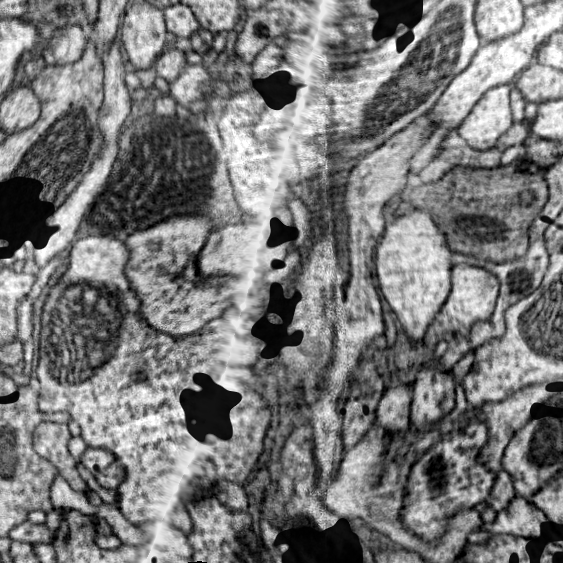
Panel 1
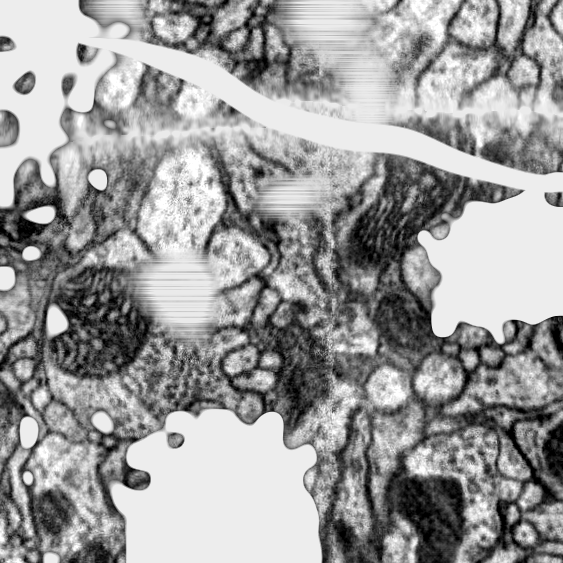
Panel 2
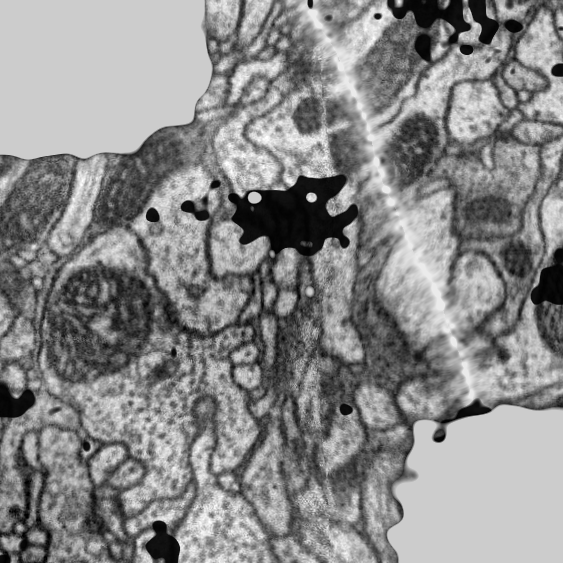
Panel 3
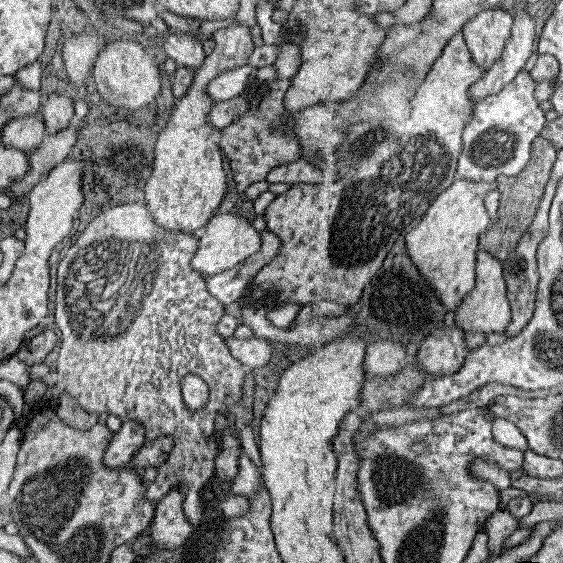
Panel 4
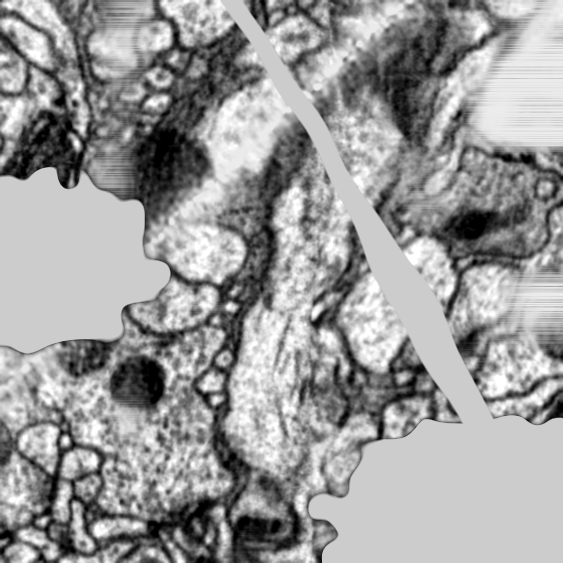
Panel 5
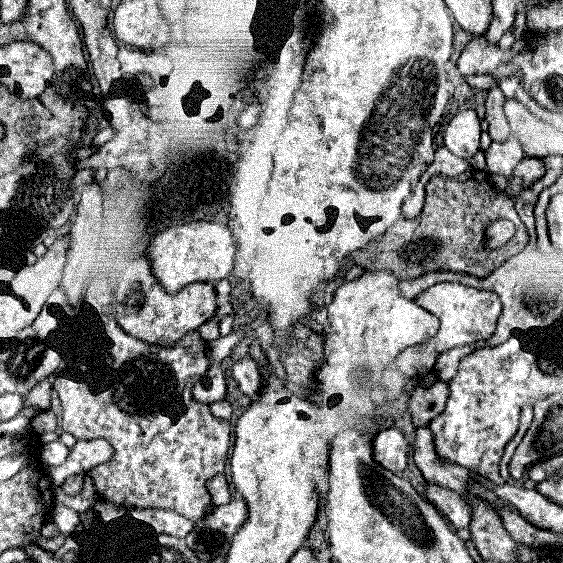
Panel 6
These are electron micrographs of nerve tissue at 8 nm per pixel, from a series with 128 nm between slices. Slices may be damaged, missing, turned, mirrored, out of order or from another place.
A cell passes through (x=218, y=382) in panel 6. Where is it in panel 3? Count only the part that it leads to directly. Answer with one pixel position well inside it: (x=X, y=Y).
(x=249, y=378)

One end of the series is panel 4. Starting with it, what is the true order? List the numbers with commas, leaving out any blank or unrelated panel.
4, 2, 3, 1, 5, 6

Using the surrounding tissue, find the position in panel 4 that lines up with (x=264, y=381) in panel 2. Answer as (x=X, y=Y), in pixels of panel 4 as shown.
(x=244, y=356)

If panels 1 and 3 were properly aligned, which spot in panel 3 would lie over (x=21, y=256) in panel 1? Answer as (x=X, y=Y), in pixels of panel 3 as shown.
(x=34, y=262)

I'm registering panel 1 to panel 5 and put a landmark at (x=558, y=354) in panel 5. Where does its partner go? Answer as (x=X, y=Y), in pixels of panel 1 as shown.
(x=539, y=356)

